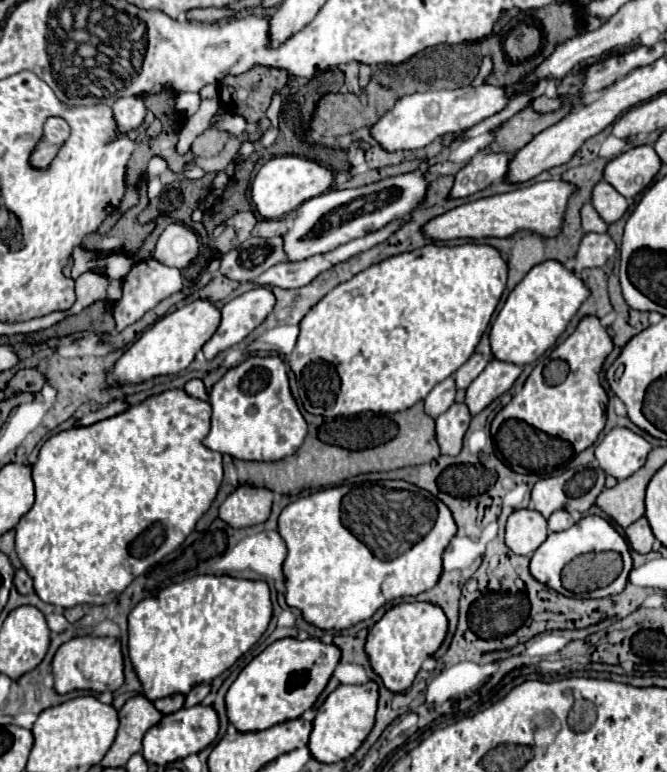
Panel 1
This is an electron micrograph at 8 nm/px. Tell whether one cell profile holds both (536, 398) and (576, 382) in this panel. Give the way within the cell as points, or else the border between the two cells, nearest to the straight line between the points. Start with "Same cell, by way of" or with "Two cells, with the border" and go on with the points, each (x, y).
Same cell, by way of (563, 401)

